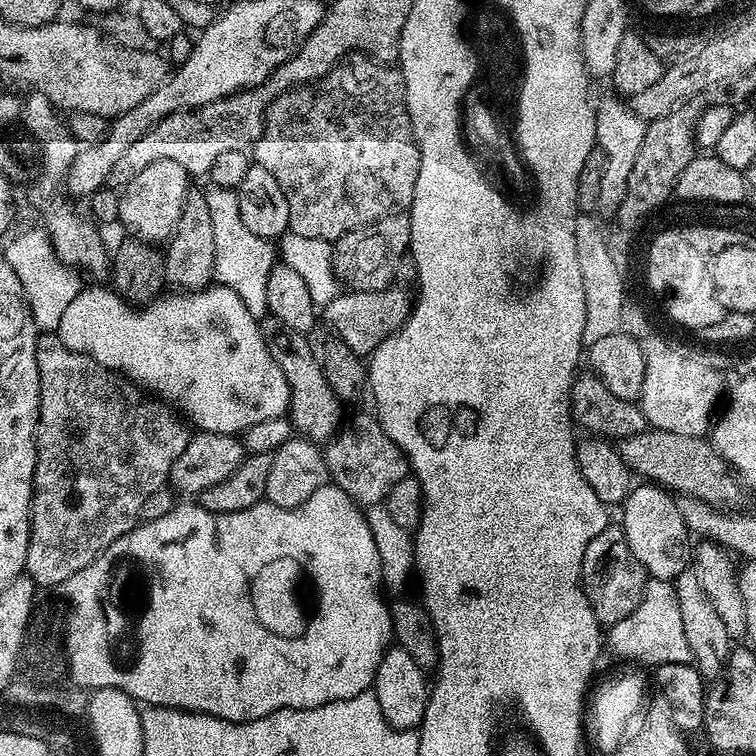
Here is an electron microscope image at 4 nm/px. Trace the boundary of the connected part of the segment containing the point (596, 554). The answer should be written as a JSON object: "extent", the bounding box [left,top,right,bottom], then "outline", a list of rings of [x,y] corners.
{"extent":[580,527,646,626],"outline":[[[623,527],[604,528],[602,534],[598,534],[590,546],[586,546],[586,554],[582,554],[580,583],[584,586],[586,598],[601,626],[622,622],[622,618],[638,610],[638,602],[642,602],[644,593],[646,573],[638,558],[634,558],[634,550],[630,550],[630,542],[626,542]]]}

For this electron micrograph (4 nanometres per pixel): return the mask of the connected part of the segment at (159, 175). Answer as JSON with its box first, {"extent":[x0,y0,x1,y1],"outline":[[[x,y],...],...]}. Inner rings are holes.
{"extent":[119,160,189,246],"outline":[[[159,160],[146,166],[146,170],[139,172],[129,184],[123,185],[119,223],[125,224],[135,239],[144,240],[153,246],[163,245],[172,239],[172,232],[178,226],[189,187],[188,171],[178,166],[178,162]]]}

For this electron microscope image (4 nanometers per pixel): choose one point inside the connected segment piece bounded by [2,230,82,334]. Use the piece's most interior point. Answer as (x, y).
(49, 286)

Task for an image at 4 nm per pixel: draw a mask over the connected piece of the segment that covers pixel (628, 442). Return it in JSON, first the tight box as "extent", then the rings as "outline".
{"extent":[618,427,742,506],"outline":[[[649,427],[642,434],[634,434],[619,441],[618,447],[622,462],[626,462],[633,474],[681,497],[700,500],[713,506],[736,504],[740,500],[742,485],[736,473],[703,436],[670,434],[666,430]]]}

